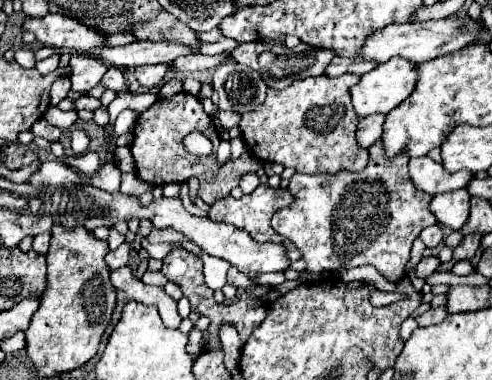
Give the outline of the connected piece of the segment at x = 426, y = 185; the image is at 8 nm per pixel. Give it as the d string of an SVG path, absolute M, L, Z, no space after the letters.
M429 156L423 158L411 158L409 162L409 174L413 184L427 192L427 194L441 194L441 192L453 192L467 188L473 180L473 174L467 170L459 172L447 172L441 164L433 162Z

